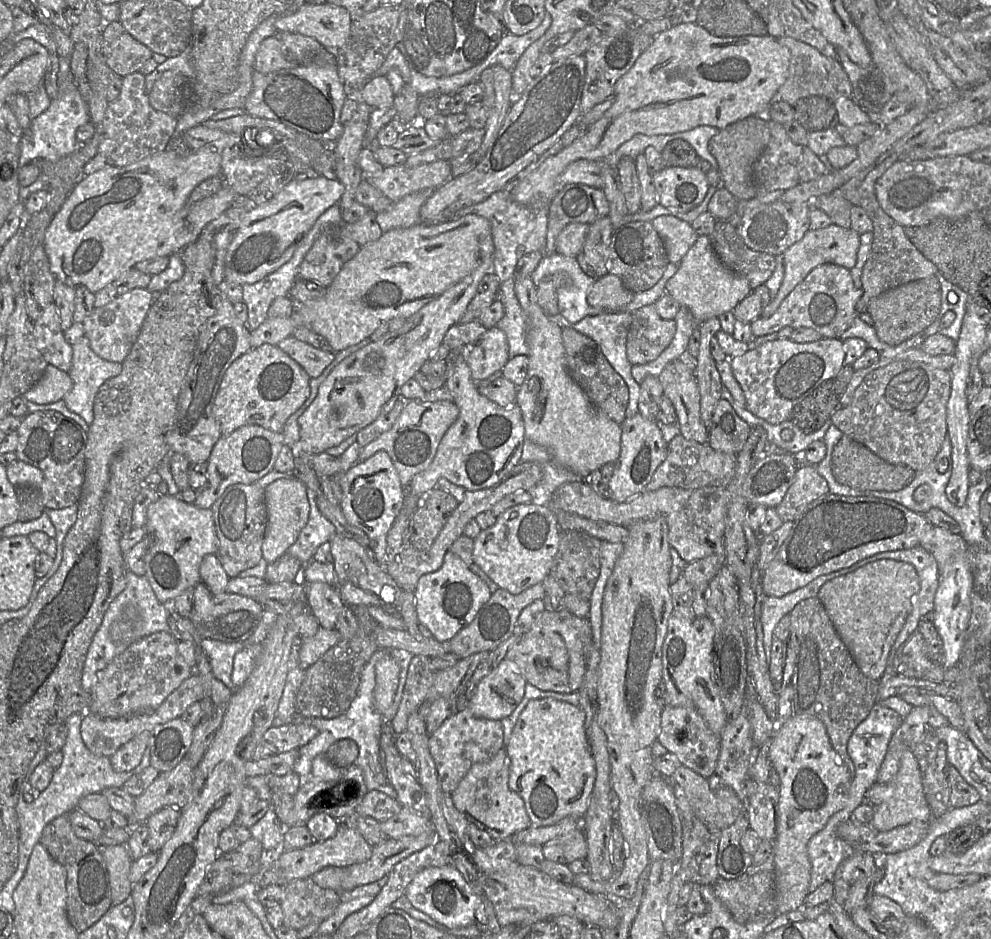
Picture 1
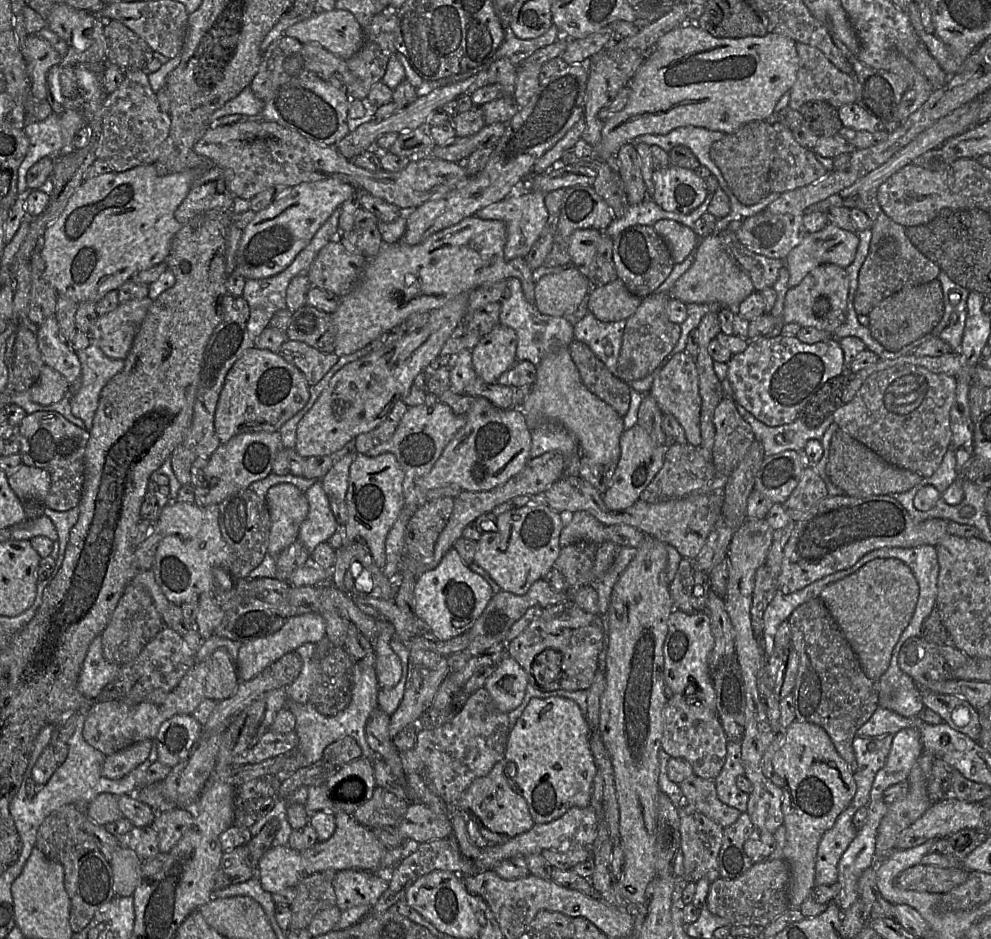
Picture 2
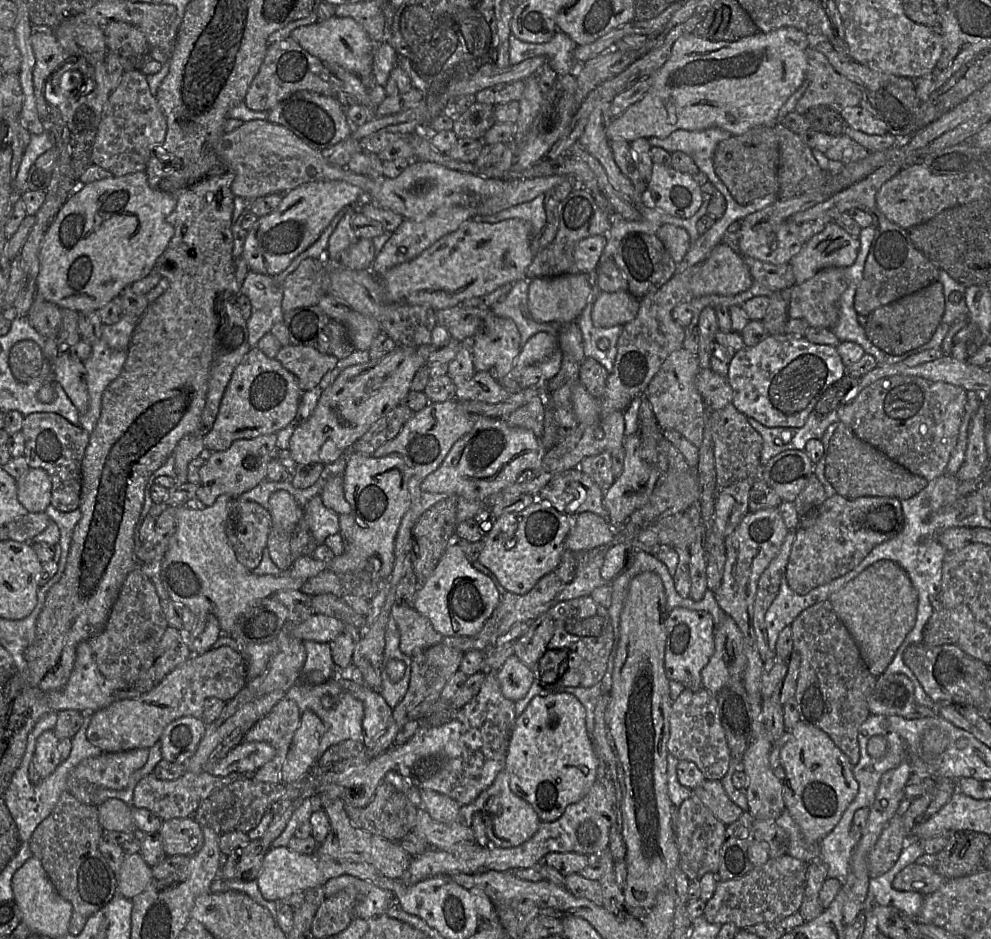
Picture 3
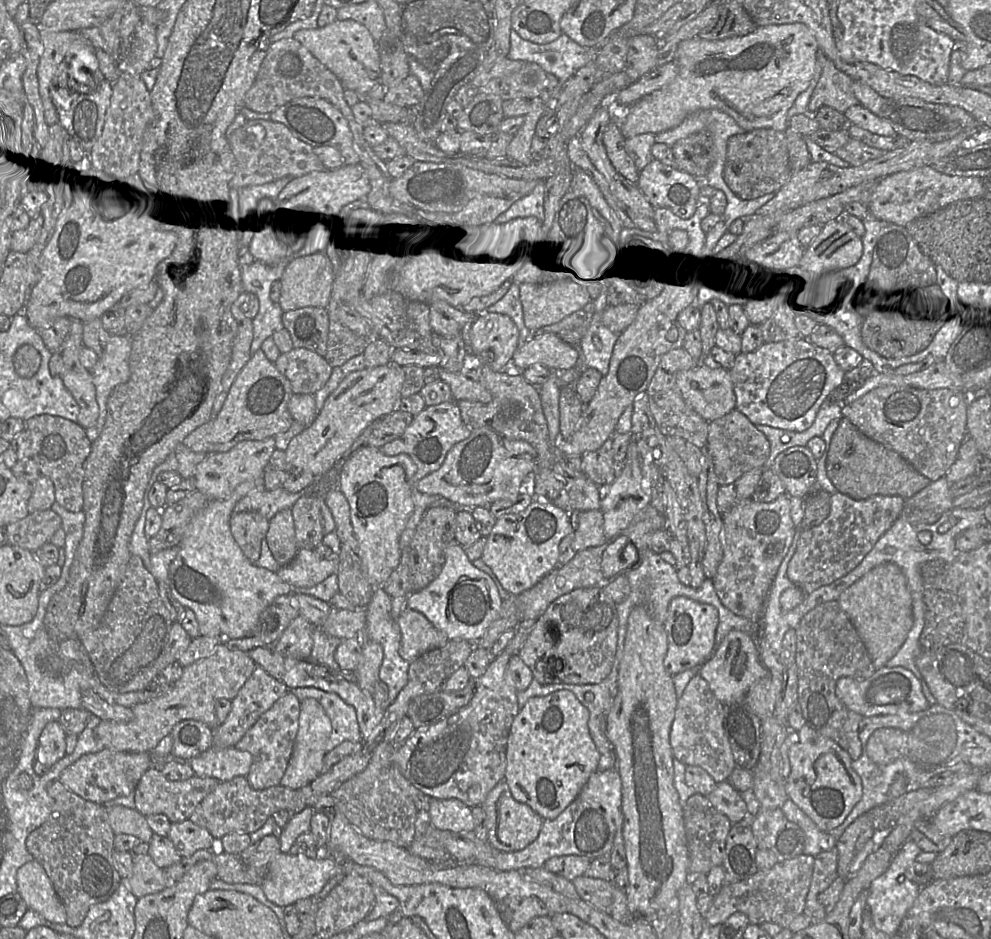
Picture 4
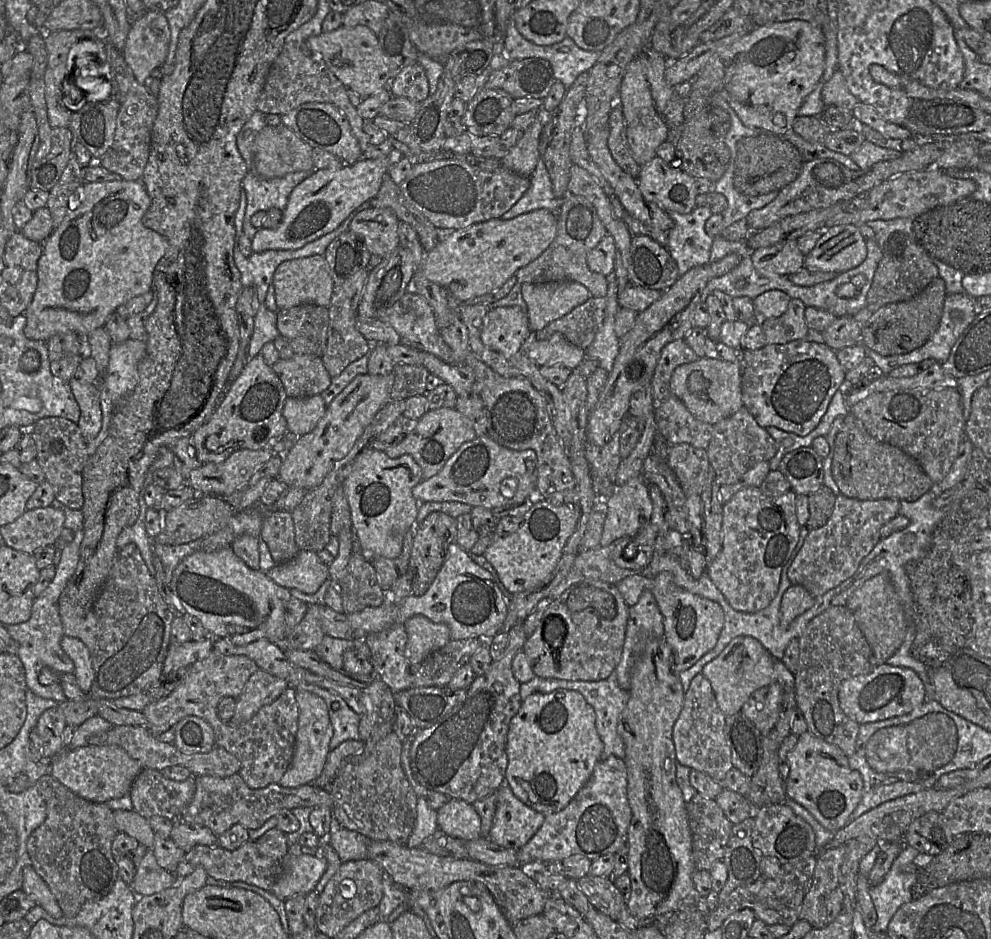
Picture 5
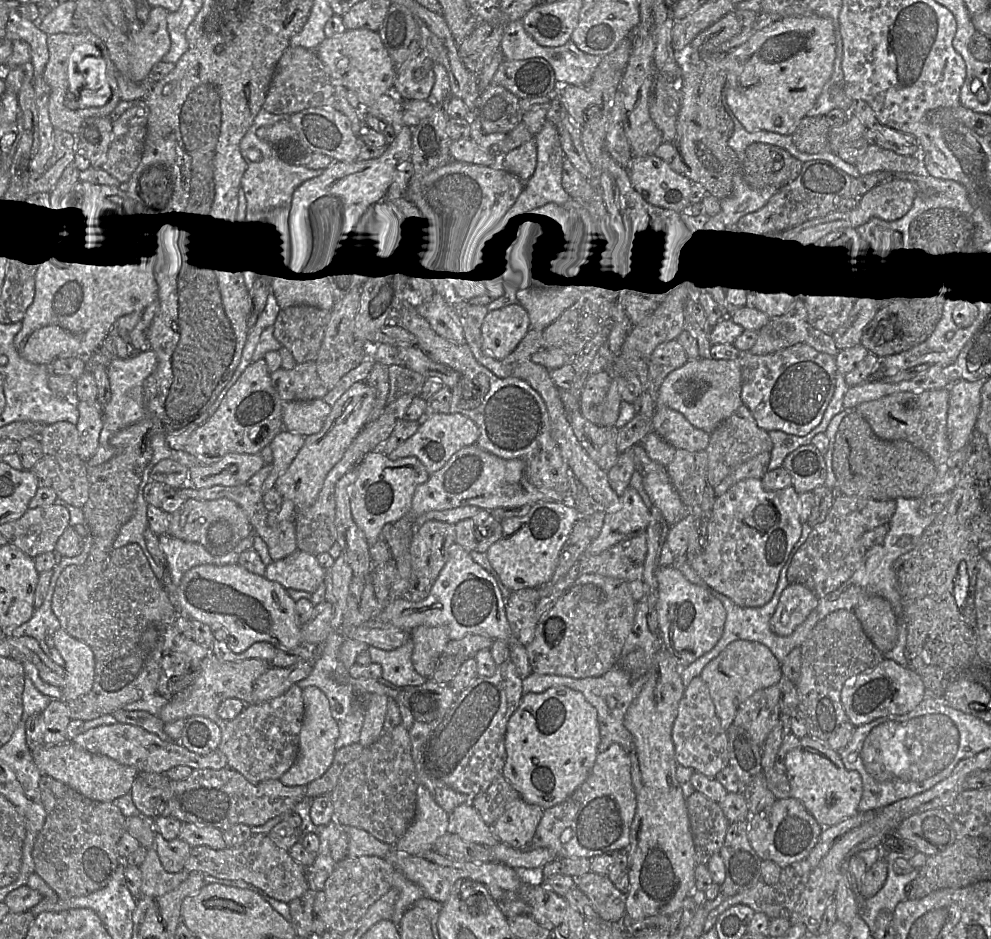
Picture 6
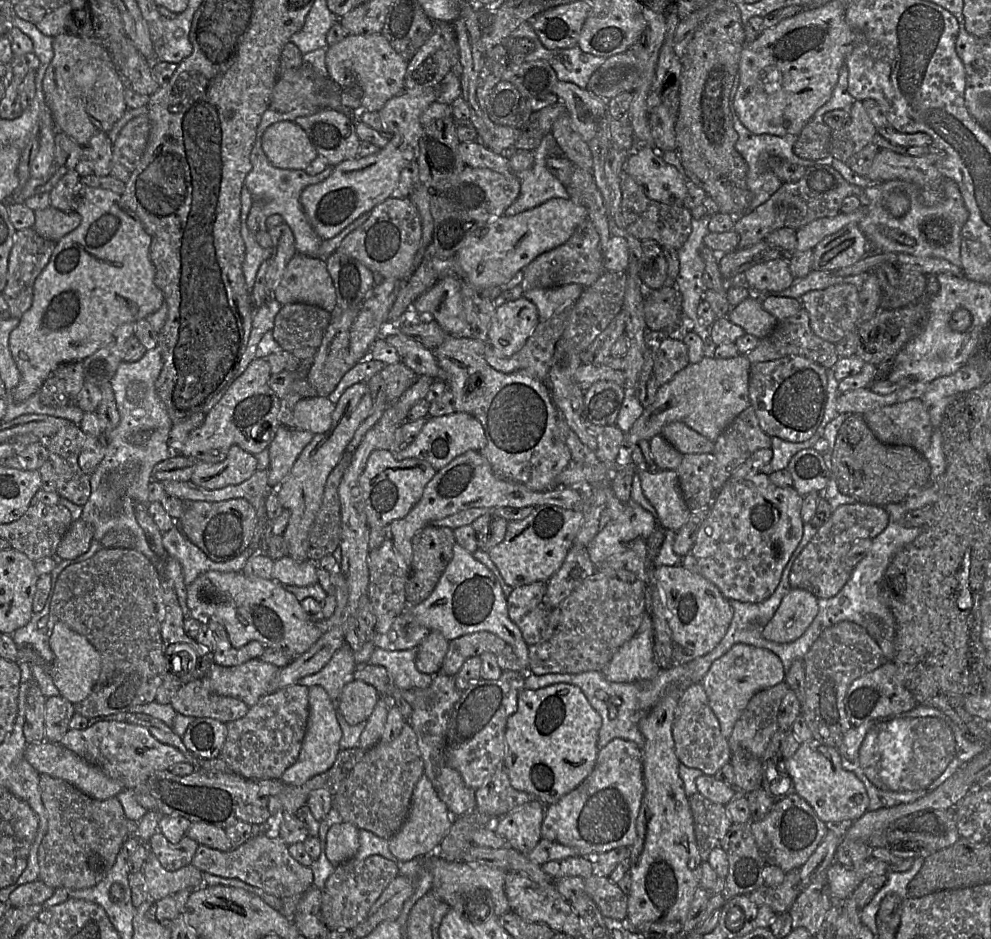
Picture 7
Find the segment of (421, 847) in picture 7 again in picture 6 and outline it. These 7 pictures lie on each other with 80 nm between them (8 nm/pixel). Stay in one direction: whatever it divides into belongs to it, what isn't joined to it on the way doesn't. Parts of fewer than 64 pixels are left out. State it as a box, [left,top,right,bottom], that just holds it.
[393,784,449,855]

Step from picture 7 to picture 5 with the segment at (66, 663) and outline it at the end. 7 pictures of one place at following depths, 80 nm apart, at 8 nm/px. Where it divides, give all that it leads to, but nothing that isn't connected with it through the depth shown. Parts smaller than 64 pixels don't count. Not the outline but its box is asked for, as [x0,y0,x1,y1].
[61,635,94,693]

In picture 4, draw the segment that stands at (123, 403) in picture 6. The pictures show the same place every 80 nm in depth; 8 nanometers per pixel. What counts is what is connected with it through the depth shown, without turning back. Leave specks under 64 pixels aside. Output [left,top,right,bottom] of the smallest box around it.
[85,334,132,441]

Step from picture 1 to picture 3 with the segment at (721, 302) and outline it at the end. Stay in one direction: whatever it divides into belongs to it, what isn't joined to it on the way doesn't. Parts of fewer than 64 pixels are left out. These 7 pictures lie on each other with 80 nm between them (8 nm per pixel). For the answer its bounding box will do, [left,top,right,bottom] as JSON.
[690,242,753,297]

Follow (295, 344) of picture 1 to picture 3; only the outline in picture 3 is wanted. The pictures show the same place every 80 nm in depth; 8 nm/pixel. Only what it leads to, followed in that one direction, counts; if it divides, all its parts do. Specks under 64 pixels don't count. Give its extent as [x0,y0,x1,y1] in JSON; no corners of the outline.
[275,344,339,391]

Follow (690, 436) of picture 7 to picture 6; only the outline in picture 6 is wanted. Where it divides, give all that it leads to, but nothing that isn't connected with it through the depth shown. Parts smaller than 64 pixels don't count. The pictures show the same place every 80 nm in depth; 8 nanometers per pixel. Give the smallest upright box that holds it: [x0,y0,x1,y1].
[652,407,711,451]

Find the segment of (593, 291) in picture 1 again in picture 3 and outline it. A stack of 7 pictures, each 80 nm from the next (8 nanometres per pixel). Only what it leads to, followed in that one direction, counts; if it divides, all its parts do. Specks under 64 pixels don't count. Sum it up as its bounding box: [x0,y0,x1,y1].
[591,291,640,327]

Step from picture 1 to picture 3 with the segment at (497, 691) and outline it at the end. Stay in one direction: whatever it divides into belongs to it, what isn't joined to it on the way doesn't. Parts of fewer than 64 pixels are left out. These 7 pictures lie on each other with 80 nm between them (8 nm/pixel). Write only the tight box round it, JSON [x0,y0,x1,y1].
[497,655,533,702]

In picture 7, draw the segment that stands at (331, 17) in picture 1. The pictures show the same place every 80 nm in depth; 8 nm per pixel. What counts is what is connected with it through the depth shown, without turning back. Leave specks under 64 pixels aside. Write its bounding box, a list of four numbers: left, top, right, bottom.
[325,34,408,112]

